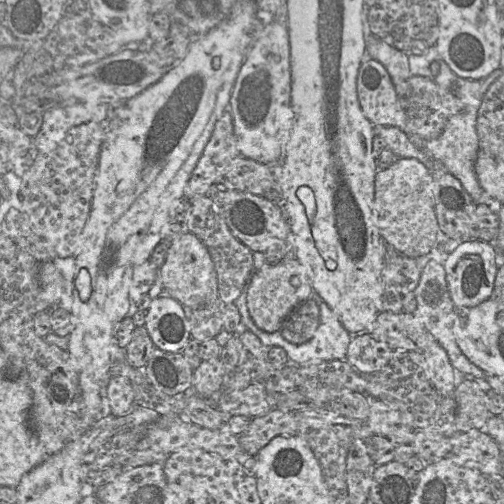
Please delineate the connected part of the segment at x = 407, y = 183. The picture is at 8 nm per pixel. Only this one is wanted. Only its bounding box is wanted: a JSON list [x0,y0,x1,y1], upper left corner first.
[373,158,440,258]

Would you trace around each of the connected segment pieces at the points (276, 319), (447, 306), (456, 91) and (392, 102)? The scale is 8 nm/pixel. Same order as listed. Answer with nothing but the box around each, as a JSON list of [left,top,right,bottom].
[[247,260,319,344],[413,260,489,380],[409,45,503,201],[357,58,406,131]]

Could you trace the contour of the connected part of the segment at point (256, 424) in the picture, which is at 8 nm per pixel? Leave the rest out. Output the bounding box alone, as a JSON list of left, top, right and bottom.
[238,408,298,457]

